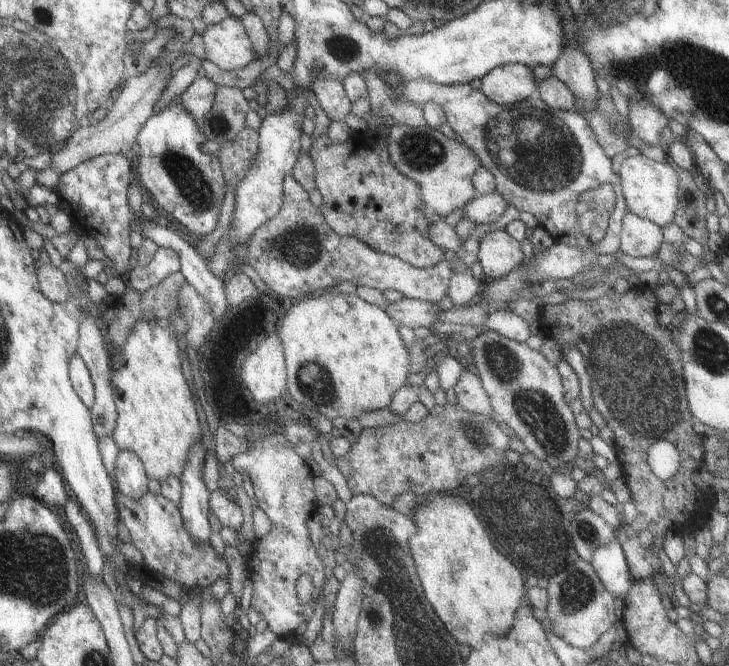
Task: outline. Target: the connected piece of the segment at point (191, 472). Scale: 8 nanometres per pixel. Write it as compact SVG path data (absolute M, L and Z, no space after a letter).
M202 438L198 444L194 444L186 470L182 474L182 500L179 503L190 534L204 544L210 544L214 534L212 522L210 522L213 492L206 485L204 477L207 458L208 450Z

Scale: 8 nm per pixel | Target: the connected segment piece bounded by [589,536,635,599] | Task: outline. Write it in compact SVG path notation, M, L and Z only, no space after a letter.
M616 536L610 542L596 546L589 562L612 597L622 599L628 594L635 580L628 570L622 546Z

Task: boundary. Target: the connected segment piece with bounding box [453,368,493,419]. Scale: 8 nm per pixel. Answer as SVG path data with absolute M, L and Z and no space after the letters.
M465 368L453 388L458 397L458 405L464 410L493 419L490 400L482 388L480 378L473 369Z

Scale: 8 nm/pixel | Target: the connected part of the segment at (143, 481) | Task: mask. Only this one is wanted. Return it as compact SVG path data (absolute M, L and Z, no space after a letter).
M122 450L116 462L117 488L131 498L144 498L150 492L150 478L146 464L136 452Z

